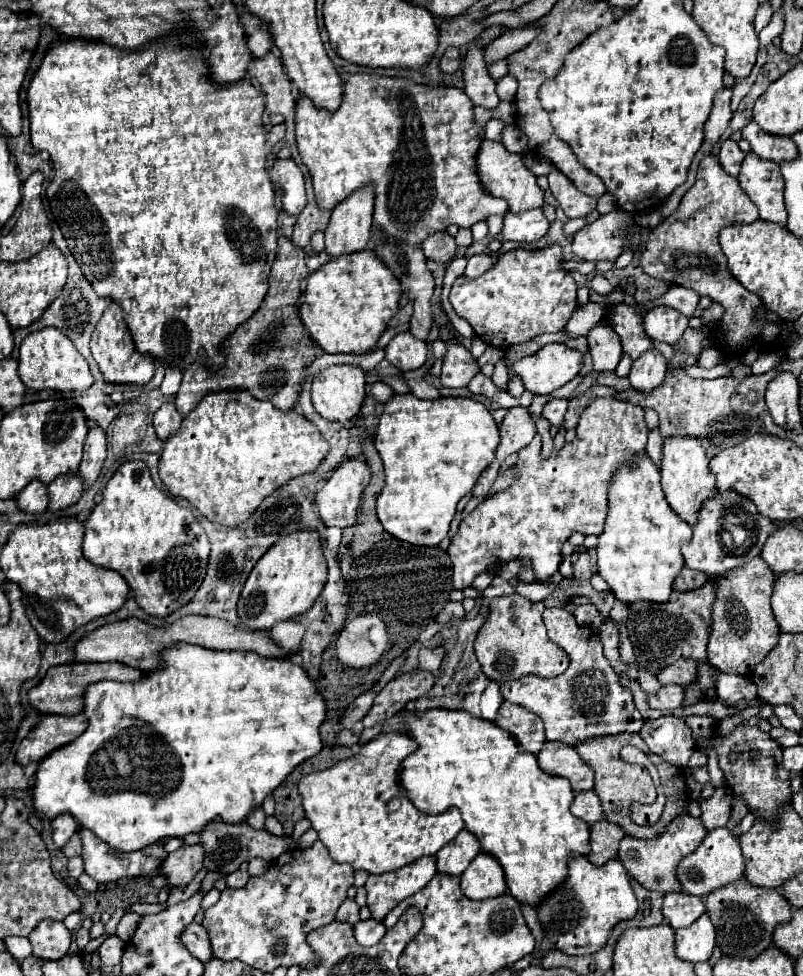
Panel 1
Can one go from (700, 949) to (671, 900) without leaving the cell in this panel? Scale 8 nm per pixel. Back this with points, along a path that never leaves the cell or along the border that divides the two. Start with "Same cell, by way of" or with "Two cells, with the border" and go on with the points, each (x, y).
Two cells, with the border (675, 930), (684, 927), (689, 927), (690, 925), (692, 925), (692, 923), (694, 923), (694, 921), (696, 921), (696, 919), (699, 919), (705, 912)

